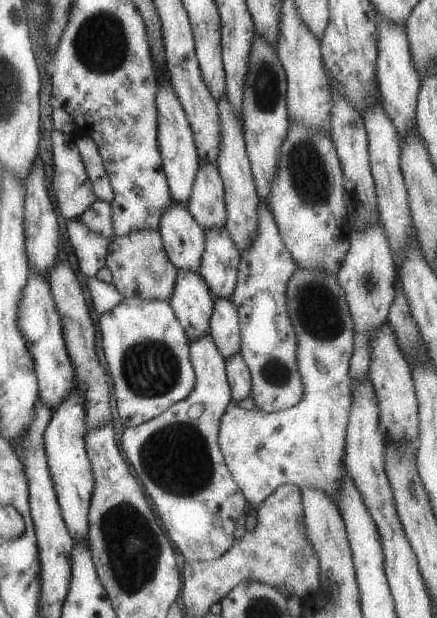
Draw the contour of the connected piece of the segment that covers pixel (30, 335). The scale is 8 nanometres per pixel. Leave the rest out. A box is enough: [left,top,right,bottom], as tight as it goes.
[16,269,76,410]

